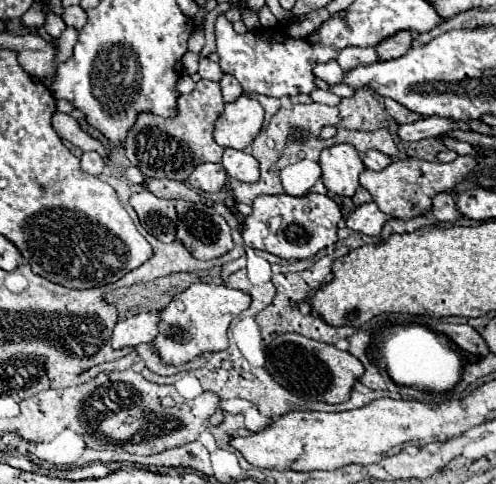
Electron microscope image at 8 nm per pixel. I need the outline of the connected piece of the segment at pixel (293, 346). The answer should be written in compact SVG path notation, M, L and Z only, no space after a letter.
M285 333L275 337L267 347L267 371L271 377L307 401L323 401L323 403L345 403L351 395L355 381L359 381L365 373L363 363L347 351L339 351L333 345L307 339L297 333Z

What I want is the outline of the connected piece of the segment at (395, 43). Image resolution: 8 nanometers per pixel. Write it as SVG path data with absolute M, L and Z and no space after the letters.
M401 31L401 33L397 33L397 35L393 35L393 37L385 39L385 41L381 41L381 43L375 47L375 51L377 51L379 61L397 59L397 57L401 57L401 55L407 53L407 49L411 47L411 43L413 43L411 33L409 33L409 31Z

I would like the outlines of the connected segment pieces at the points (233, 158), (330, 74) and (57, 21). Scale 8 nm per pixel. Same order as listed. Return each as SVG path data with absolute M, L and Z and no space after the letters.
M225 149L221 165L225 167L227 175L237 181L243 181L243 183L259 181L259 161L245 151Z
M329 61L329 63L315 65L313 73L315 73L319 79L327 81L329 85L337 85L337 83L343 81L343 69L337 65L337 61Z
M47 13L47 19L45 19L45 31L51 35L51 37L59 37L63 31L65 31L65 23L59 15L55 13Z

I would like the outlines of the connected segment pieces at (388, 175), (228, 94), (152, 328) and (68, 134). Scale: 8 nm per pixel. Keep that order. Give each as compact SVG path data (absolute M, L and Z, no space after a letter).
M467 155L467 157L457 157L451 163L429 163L423 159L405 157L405 159L393 161L383 171L365 169L359 177L359 183L373 195L373 201L377 203L377 207L383 213L409 221L409 219L415 219L423 213L427 213L431 209L431 201L437 193L451 193L453 187L465 179L465 167L477 165L477 159L479 157Z
M225 75L225 77L219 81L219 85L221 85L221 93L223 93L223 101L225 101L225 103L231 103L231 101L235 101L237 97L243 95L239 81L235 81L235 77L231 77L231 75Z
M139 313L119 321L113 329L111 347L123 349L123 347L137 347L141 343L151 343L159 333L157 323L159 313Z
M55 113L51 119L51 125L61 139L67 139L69 143L73 143L75 147L79 147L83 151L97 151L99 155L107 157L107 147L103 147L97 139L89 137L89 134L79 127L79 123L71 115Z

